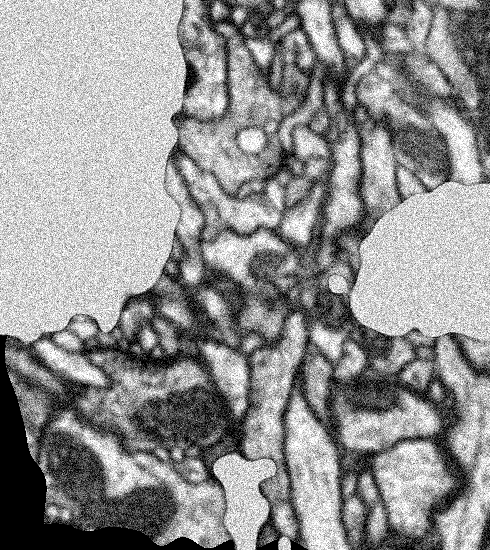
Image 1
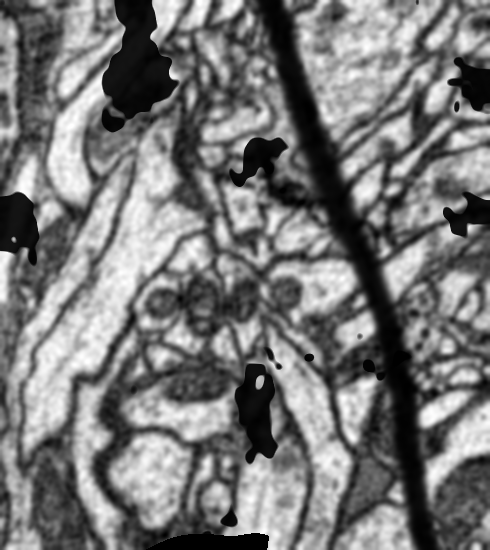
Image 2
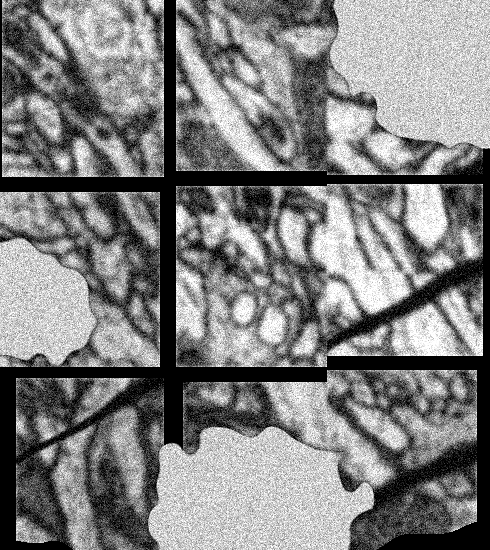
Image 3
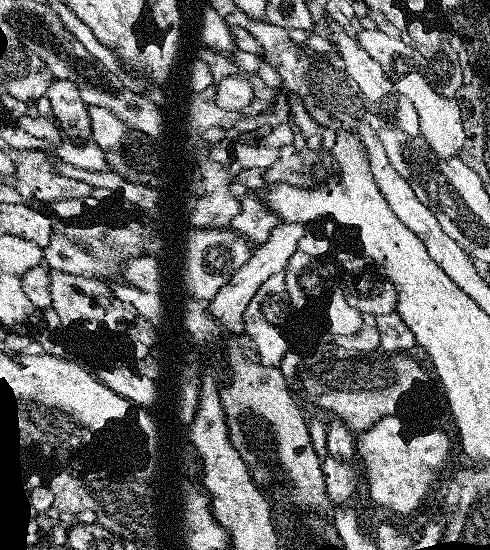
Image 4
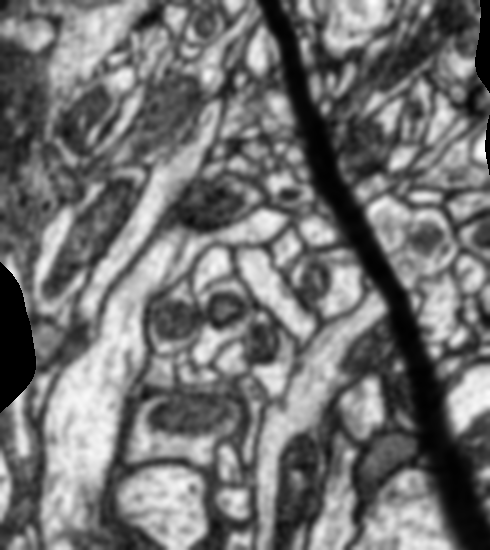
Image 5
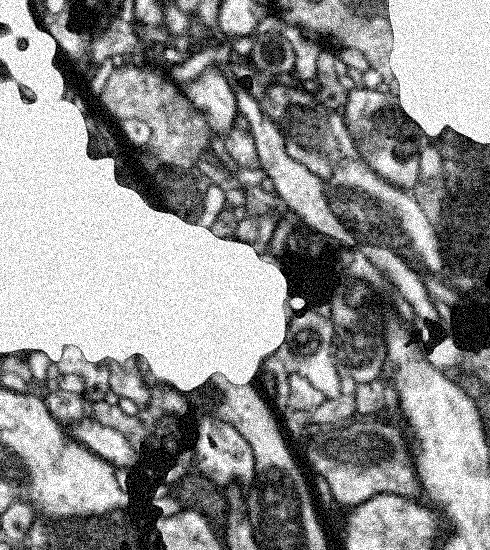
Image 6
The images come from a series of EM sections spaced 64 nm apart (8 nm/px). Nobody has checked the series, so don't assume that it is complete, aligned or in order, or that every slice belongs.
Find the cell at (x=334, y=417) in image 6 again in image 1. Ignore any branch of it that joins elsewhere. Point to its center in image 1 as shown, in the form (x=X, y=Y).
(x=417, y=376)

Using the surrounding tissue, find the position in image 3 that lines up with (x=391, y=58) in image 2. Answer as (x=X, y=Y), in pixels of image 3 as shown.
(x=83, y=62)

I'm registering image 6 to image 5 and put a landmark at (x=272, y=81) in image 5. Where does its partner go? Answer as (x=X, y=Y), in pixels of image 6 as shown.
(x=207, y=119)

